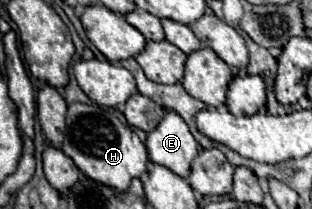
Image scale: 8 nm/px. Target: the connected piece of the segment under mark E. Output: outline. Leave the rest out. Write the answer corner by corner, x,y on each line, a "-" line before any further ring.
166,110
160,124
146,136
146,150
152,162
186,178
190,162
198,152
198,142
194,140
188,124
180,120
180,114

